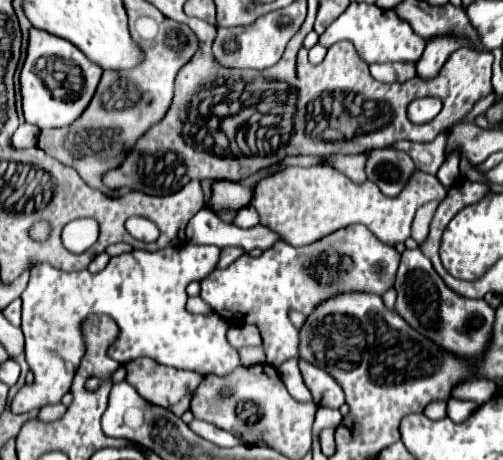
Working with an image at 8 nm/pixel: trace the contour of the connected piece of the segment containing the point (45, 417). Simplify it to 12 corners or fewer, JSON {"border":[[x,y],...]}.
{"border":[[48,405],[38,413],[40,421],[62,417],[62,405]]}

